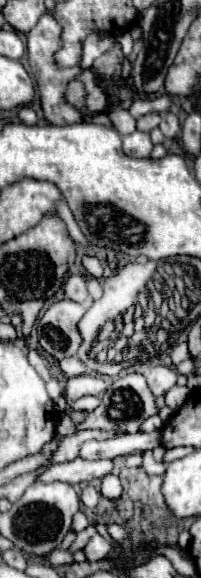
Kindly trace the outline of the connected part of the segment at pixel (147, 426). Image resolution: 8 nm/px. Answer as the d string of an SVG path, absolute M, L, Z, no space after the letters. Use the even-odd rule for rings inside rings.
M153 415L144 419L140 427L140 432L151 433L152 431L160 430L163 426L164 423L160 419L159 415Z

